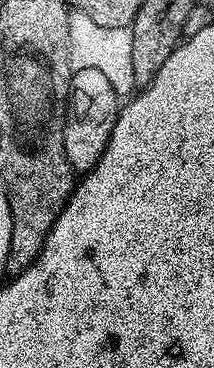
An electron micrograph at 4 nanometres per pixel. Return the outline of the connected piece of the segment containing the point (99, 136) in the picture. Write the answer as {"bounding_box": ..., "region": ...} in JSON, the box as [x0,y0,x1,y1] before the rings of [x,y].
{"bounding_box":[63,69,119,173],"region":[[[99,69],[73,71],[69,81],[69,97],[63,108],[63,145],[69,166],[84,173],[95,166],[119,114],[119,97],[111,89],[111,81]]]}

